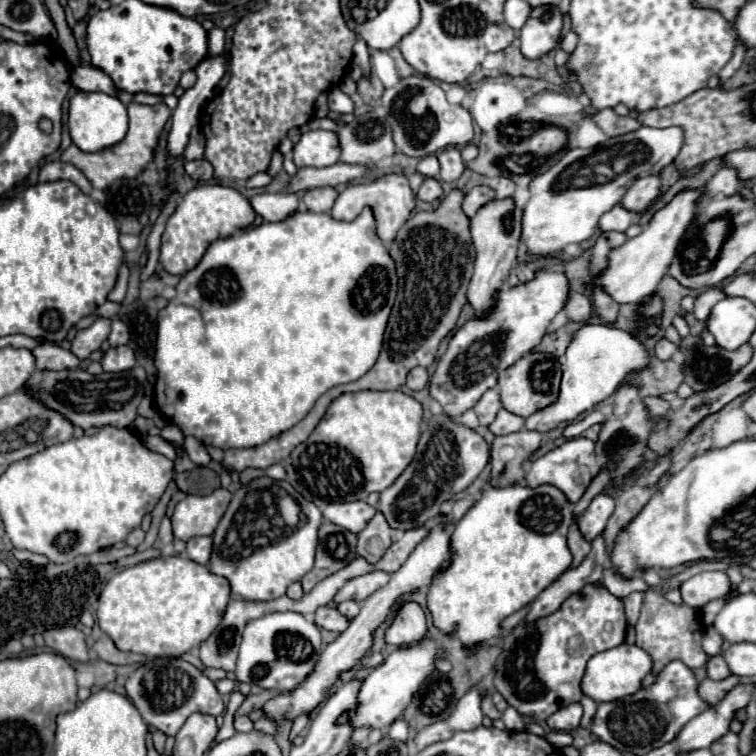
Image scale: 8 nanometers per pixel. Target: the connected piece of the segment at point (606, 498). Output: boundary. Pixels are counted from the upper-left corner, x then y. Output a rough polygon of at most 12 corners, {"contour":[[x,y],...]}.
{"contour":[[596,495],[578,521],[592,541],[614,513],[614,497]]}

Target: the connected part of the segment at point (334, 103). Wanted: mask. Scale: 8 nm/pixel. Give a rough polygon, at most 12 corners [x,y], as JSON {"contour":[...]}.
{"contour":[[338,87],[328,91],[330,111],[354,111],[352,99]]}

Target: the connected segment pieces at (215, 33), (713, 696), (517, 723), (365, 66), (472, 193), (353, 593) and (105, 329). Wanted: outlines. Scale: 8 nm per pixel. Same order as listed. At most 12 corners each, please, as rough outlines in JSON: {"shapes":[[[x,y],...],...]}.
{"shapes":[[[224,29],[208,31],[208,57],[224,51]],[[730,675],[722,681],[706,679],[698,685],[698,695],[716,705],[740,677]],[[514,707],[502,713],[506,729],[522,731],[524,719]],[[362,39],[354,45],[352,63],[370,79],[370,53]],[[474,187],[464,195],[462,209],[474,217],[478,207],[494,199],[490,187]],[[384,571],[354,577],[334,601],[366,599],[390,581]],[[96,319],[70,343],[78,359],[100,349],[110,333],[110,319]]]}

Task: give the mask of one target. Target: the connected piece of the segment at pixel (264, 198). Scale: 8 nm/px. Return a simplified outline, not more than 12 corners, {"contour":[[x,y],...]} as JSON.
{"contour":[[260,193],[250,203],[264,221],[298,211],[296,193]]}

